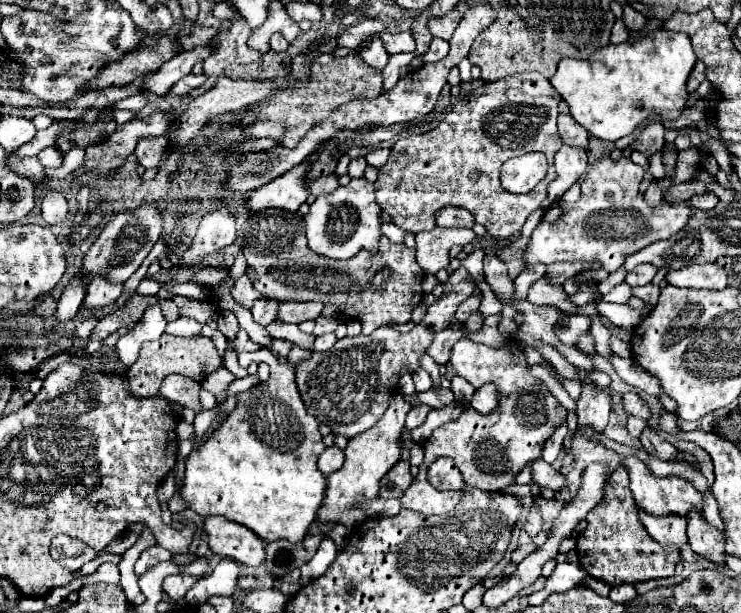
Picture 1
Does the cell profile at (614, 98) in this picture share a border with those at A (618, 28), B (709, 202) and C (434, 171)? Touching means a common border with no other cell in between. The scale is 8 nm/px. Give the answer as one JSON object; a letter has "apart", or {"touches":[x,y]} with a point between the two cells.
{"A":{"touches":[621,42]},"B":"apart","C":{"touches":[555,90]}}

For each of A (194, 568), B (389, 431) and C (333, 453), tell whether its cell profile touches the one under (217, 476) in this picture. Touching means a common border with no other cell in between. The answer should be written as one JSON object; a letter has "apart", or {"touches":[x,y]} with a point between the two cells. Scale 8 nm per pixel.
{"A":"apart","B":{"touches":[323,500]},"C":{"touches":[317,464]}}

